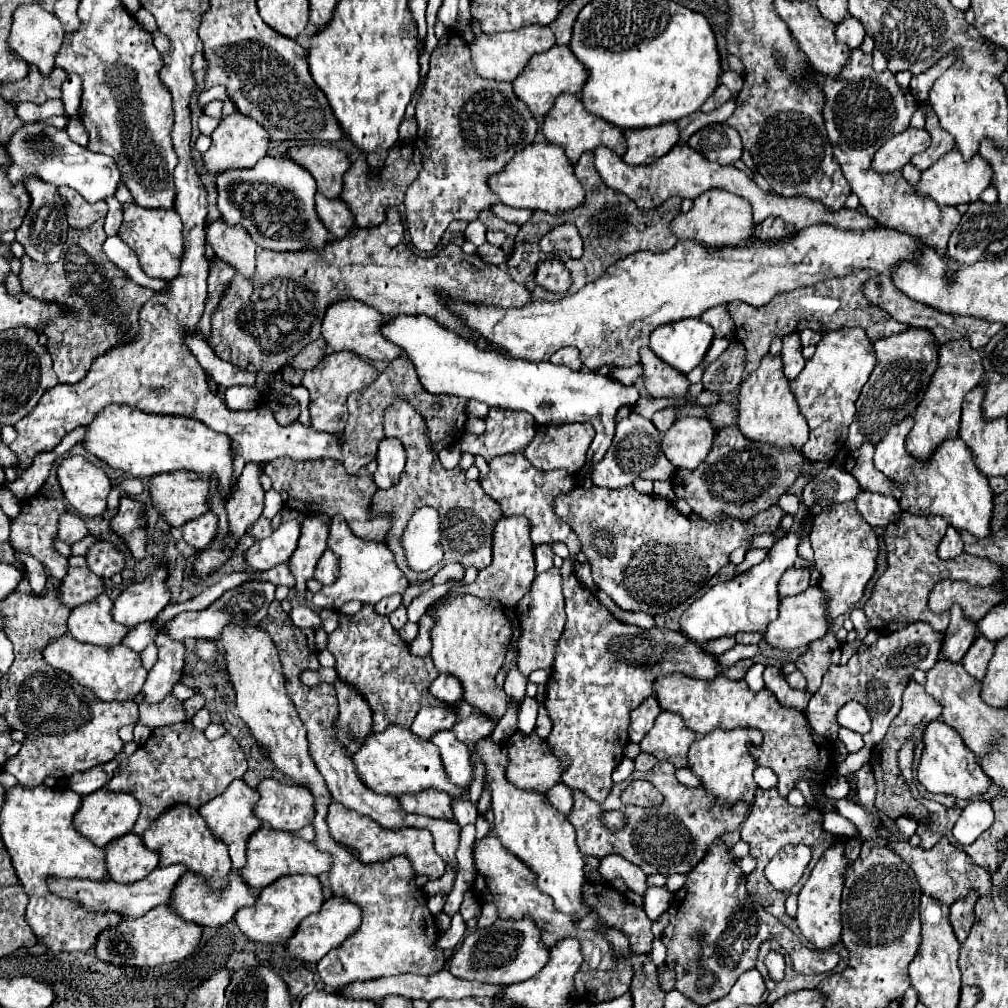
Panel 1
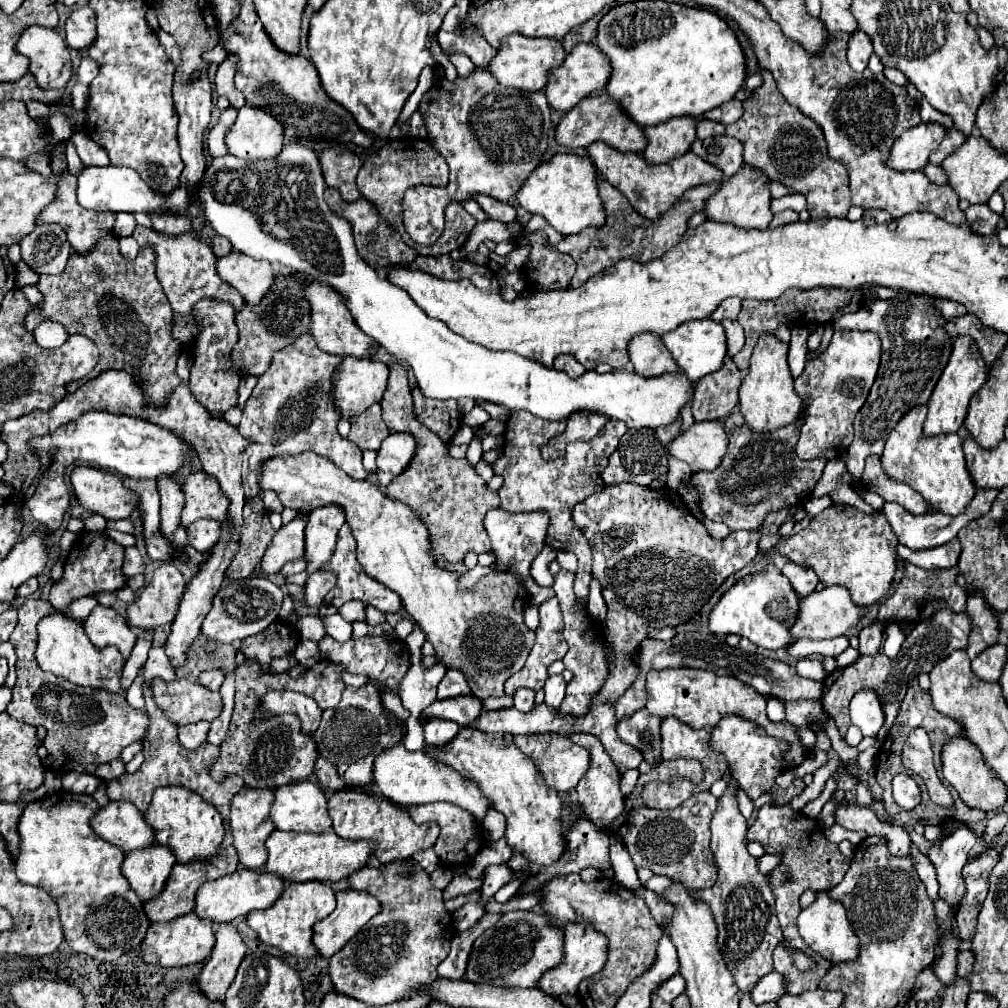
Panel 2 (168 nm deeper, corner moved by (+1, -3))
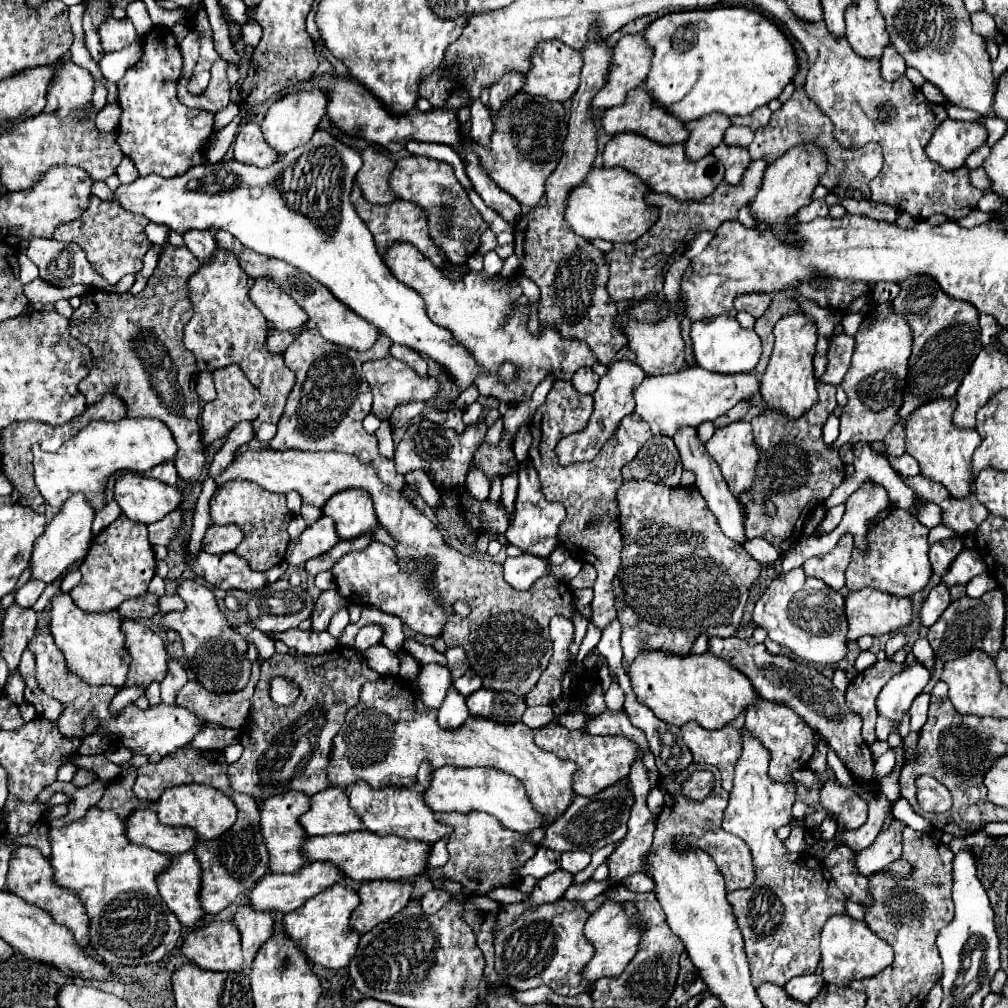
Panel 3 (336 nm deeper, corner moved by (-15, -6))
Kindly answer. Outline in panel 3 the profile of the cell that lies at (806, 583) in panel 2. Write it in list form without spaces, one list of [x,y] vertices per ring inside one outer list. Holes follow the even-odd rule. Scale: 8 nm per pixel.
[[[844,535],[828,555],[824,555],[822,559],[808,559],[802,565],[802,569],[808,577],[816,577],[824,581],[830,589],[838,591],[844,587],[844,571],[850,561],[852,547],[854,547],[852,535]]]

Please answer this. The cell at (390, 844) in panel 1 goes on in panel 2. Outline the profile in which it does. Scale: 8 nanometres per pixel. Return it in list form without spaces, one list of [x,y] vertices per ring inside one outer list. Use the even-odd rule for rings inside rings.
[[[362,790],[334,792],[328,800],[328,812],[332,818],[332,828],[338,836],[342,836],[346,840],[374,840],[378,844],[374,856],[382,864],[406,860],[418,850],[432,848],[440,834],[440,826],[436,822],[416,824],[404,808],[396,806],[386,796],[382,796],[382,794],[368,796]]]

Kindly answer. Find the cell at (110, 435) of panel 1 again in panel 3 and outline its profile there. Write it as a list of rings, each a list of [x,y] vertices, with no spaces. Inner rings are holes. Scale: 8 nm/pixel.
[[[130,419],[120,421],[92,421],[76,437],[68,439],[56,453],[42,451],[40,445],[32,445],[34,453],[34,479],[46,499],[54,509],[60,509],[64,501],[76,493],[84,493],[86,501],[94,511],[104,507],[104,483],[114,471],[134,471],[144,473],[164,461],[176,461],[178,445],[170,429],[158,419]]]

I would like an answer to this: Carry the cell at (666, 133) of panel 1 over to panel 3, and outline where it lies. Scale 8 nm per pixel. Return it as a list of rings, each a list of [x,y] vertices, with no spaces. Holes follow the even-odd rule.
[[[712,113],[686,123],[686,129],[690,133],[688,141],[684,143],[688,161],[698,161],[708,153],[712,153],[712,149],[722,143],[722,135],[728,127],[730,127],[730,119],[720,113]]]

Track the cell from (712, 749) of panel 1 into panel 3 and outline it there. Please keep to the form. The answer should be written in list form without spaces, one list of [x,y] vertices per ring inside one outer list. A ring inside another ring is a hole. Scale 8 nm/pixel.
[[[762,699],[758,705],[750,707],[746,711],[744,731],[752,733],[756,739],[760,739],[760,743],[770,751],[768,777],[776,783],[792,783],[792,771],[804,769],[808,759],[816,751],[812,727],[808,727],[802,717],[798,717],[792,709],[788,709],[786,705],[780,705],[780,703]]]

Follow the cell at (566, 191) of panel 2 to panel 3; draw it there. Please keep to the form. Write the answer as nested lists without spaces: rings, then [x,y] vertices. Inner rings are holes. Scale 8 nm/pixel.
[[[592,167],[586,181],[576,185],[568,193],[564,219],[584,239],[606,239],[612,243],[634,241],[648,229],[656,219],[658,211],[644,203],[644,193],[648,187],[632,173],[620,167]]]

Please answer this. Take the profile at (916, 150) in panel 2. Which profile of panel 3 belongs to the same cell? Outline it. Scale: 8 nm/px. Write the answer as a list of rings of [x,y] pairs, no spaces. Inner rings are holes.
[[[946,119],[938,125],[932,141],[926,145],[926,157],[944,169],[960,169],[964,159],[986,141],[986,129],[980,123]]]

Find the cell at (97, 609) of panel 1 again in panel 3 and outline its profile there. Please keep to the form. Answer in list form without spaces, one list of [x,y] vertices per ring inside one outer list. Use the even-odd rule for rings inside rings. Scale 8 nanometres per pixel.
[[[134,619],[122,621],[122,633],[126,637],[126,647],[132,655],[126,685],[150,685],[152,681],[162,681],[166,675],[168,653],[164,641]]]

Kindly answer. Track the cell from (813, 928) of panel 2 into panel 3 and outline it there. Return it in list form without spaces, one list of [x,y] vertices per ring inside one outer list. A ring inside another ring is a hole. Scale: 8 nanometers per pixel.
[[[836,915],[824,923],[820,931],[820,951],[822,977],[826,983],[836,985],[848,985],[852,979],[872,977],[880,973],[884,967],[888,967],[894,957],[892,947],[884,939],[876,937],[876,933],[872,933],[864,921],[852,919],[850,915]]]

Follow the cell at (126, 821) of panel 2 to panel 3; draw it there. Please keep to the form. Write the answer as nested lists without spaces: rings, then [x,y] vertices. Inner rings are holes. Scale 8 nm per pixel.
[[[152,807],[136,809],[128,815],[126,837],[134,845],[142,845],[166,855],[186,853],[196,843],[196,833],[192,829],[162,825]]]

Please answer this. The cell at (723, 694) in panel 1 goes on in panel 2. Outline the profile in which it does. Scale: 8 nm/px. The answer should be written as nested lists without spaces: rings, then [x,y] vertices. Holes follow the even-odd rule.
[[[672,668],[672,670],[650,670],[646,678],[646,708],[652,716],[658,718],[668,718],[674,716],[680,722],[688,724],[690,728],[714,728],[720,718],[726,714],[738,714],[746,720],[752,720],[756,724],[762,724],[768,734],[782,738],[790,742],[788,754],[784,754],[784,766],[794,768],[800,766],[808,758],[808,750],[800,744],[796,736],[796,728],[790,726],[788,722],[770,722],[766,716],[766,698],[760,698],[756,690],[750,686],[744,686],[738,678],[732,676],[716,676],[710,670],[694,670],[694,668]]]

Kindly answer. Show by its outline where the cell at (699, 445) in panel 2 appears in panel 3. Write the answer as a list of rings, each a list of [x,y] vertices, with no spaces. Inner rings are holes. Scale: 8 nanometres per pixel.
[[[736,421],[716,429],[704,447],[718,463],[730,491],[736,497],[750,489],[760,453],[752,441],[752,427],[748,421]]]

